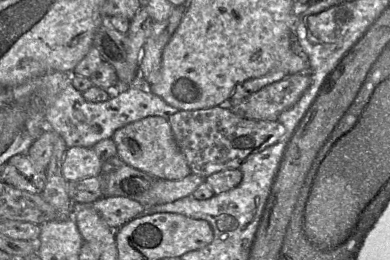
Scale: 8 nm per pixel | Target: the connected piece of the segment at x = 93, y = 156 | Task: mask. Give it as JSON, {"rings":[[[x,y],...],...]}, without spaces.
{"rings":[[[112,138],[103,139],[91,148],[70,147],[62,165],[62,175],[68,182],[101,175],[105,160],[116,155],[117,147]]]}

